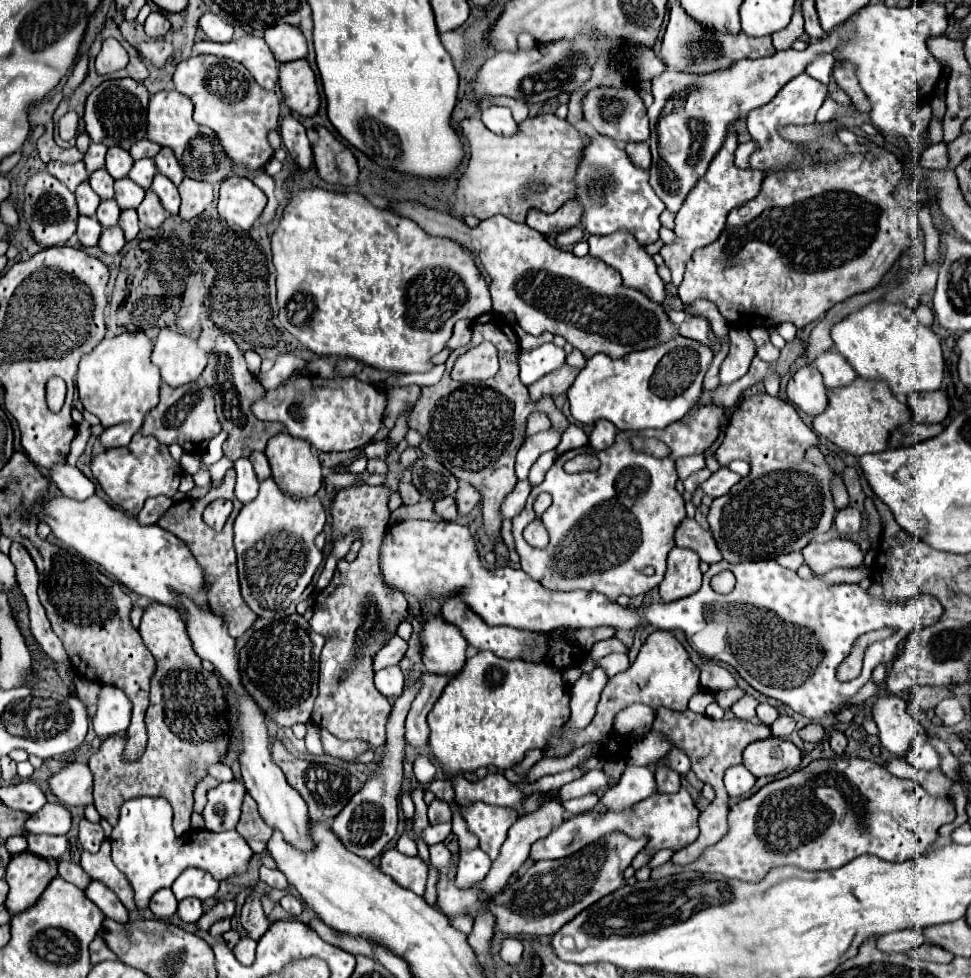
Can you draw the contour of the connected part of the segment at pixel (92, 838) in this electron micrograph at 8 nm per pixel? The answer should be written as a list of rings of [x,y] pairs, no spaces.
[[[83,818],[79,824],[79,842],[83,844],[83,848],[87,852],[97,852],[103,840],[105,840],[103,828],[99,824],[93,824],[93,822]]]

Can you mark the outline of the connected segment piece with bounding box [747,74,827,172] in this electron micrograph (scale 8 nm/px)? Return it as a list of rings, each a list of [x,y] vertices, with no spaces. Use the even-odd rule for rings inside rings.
[[[799,74],[797,78],[787,82],[769,104],[765,104],[757,110],[751,110],[747,116],[747,128],[759,146],[759,150],[751,156],[751,168],[759,168],[763,172],[769,172],[769,170],[787,168],[793,162],[797,162],[797,154],[801,152],[801,148],[789,140],[783,140],[777,134],[777,128],[787,126],[787,124],[813,124],[815,114],[821,108],[825,96],[827,96],[825,84],[819,84],[819,80],[813,80],[807,74]]]

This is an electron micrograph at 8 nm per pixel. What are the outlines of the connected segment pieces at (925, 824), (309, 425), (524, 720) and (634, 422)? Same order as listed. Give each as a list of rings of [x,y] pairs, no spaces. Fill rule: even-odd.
[[[833,758],[813,760],[807,768],[793,772],[787,778],[775,780],[763,786],[751,798],[737,802],[729,812],[729,832],[717,844],[705,848],[705,852],[691,864],[679,866],[665,862],[653,868],[651,878],[671,876],[683,870],[695,872],[717,872],[725,878],[737,878],[743,882],[761,882],[771,868],[797,866],[803,870],[831,870],[839,868],[861,854],[873,854],[887,862],[905,862],[911,858],[925,856],[935,838],[939,826],[955,820],[955,806],[949,796],[933,796],[925,792],[921,784],[909,778],[891,776],[883,766],[863,758]]]
[[[297,376],[275,390],[267,390],[253,406],[253,412],[259,420],[283,422],[291,436],[307,440],[319,452],[341,452],[365,446],[373,440],[381,426],[385,406],[385,392],[369,382],[353,378],[325,380],[319,376]]]
[[[477,652],[463,670],[449,680],[429,712],[429,748],[443,772],[457,776],[477,768],[517,766],[527,750],[543,750],[549,738],[569,718],[569,690],[561,672],[547,664],[505,660],[491,652]]]
[[[683,336],[615,360],[607,354],[595,354],[567,390],[571,414],[581,424],[595,424],[595,420],[605,418],[619,430],[667,428],[699,402],[711,360],[709,346]]]

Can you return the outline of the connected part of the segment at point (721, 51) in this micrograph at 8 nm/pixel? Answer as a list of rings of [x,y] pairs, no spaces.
[[[679,2],[671,4],[671,18],[663,36],[663,62],[669,68],[681,70],[681,72],[693,72],[693,74],[703,74],[703,72],[713,72],[719,68],[727,68],[731,62],[741,60],[741,58],[763,58],[763,56],[771,56],[775,52],[771,38],[763,36],[763,38],[751,38],[747,34],[723,34],[719,36],[717,32],[707,32],[707,28],[699,28],[699,24],[695,24],[681,8]]]

